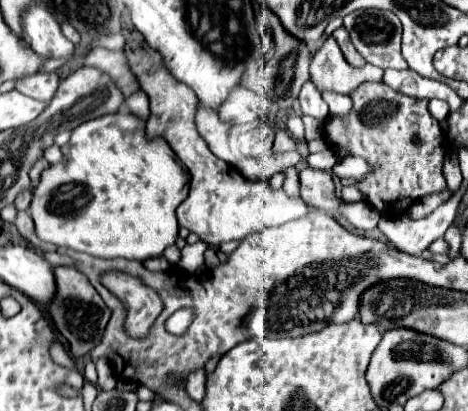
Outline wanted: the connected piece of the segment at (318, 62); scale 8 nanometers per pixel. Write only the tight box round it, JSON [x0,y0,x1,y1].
[309,38,383,96]

